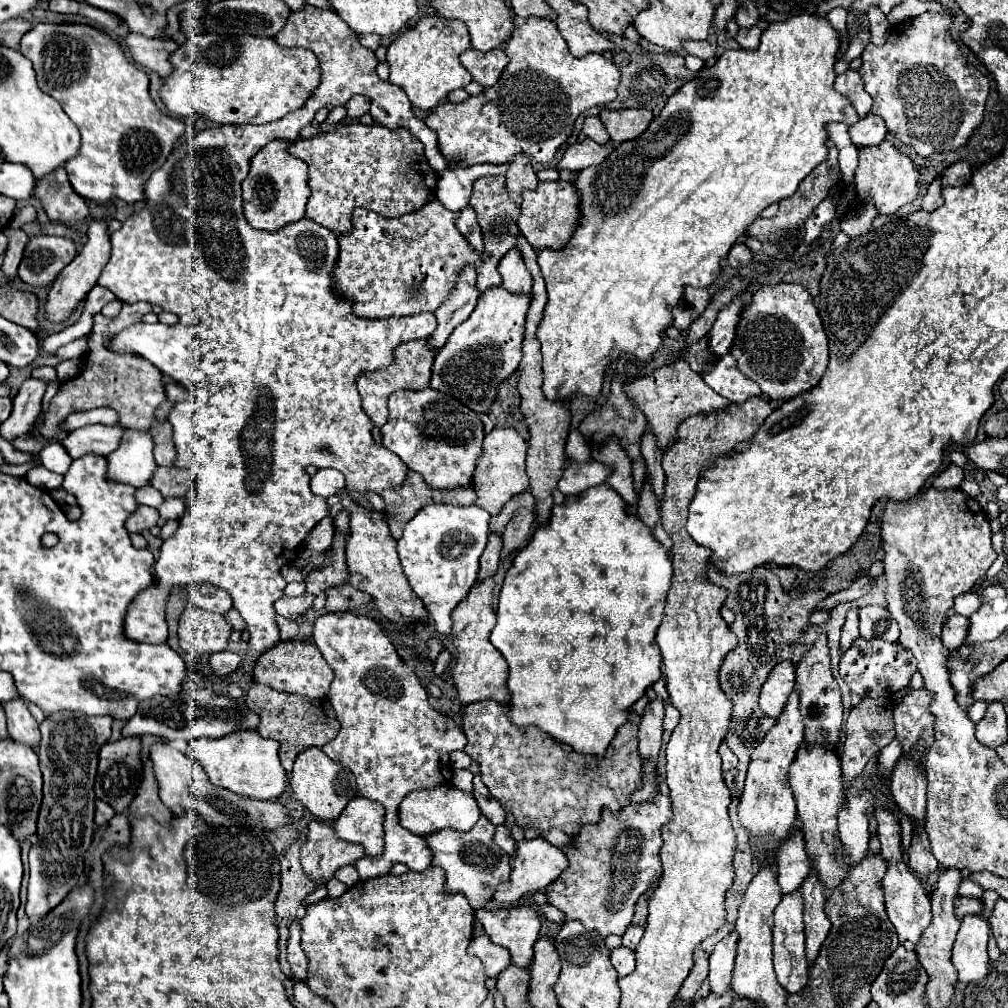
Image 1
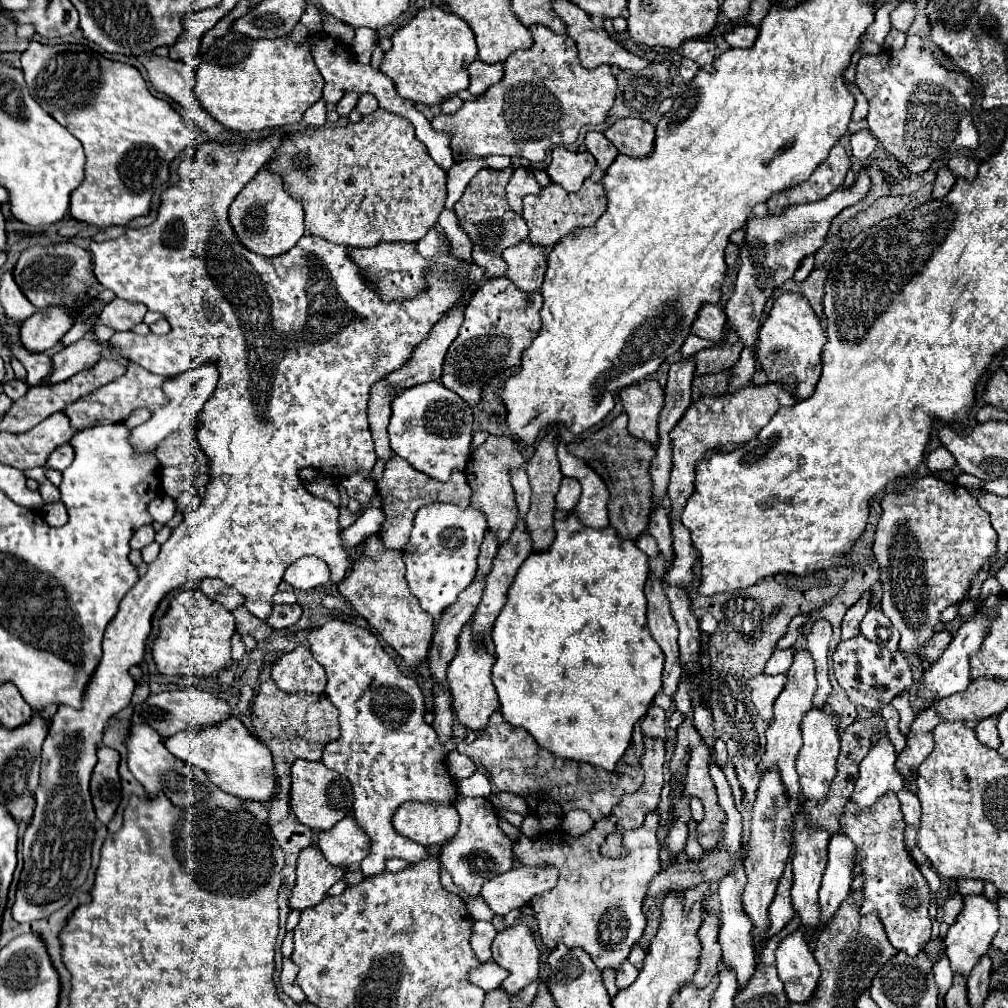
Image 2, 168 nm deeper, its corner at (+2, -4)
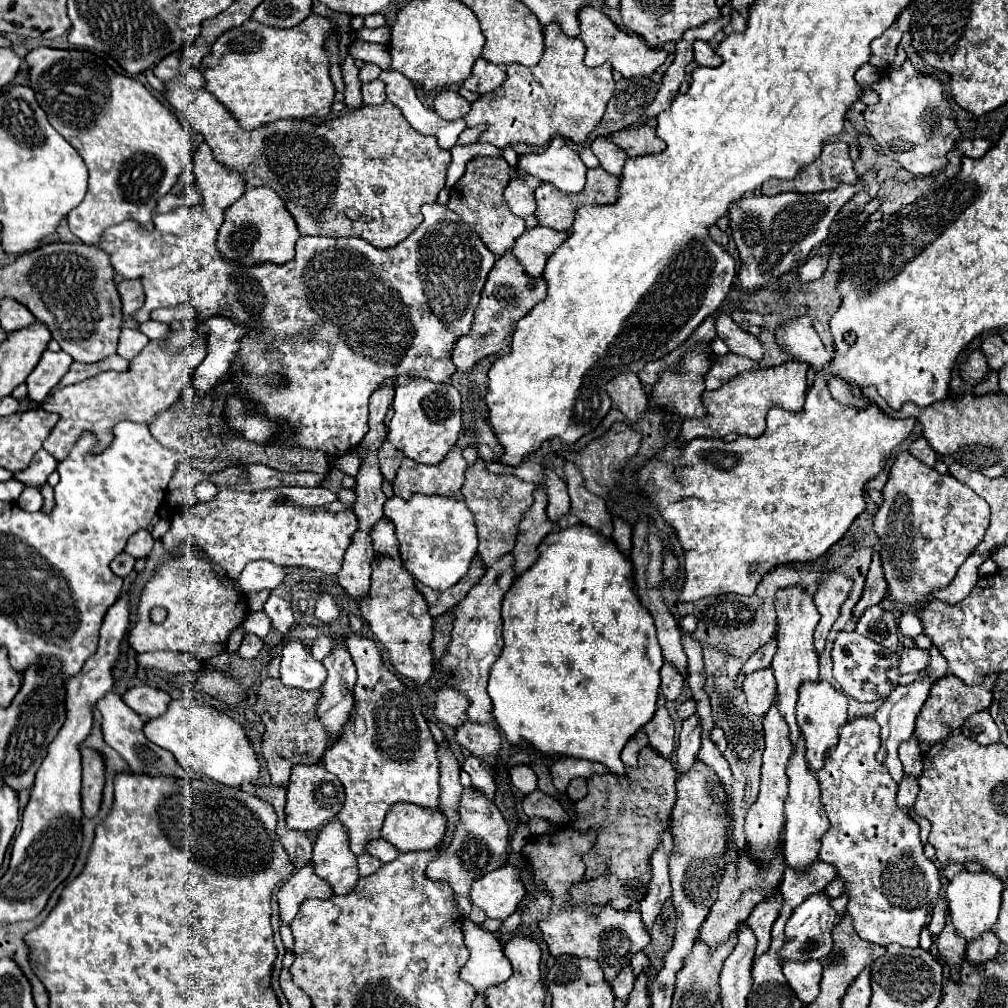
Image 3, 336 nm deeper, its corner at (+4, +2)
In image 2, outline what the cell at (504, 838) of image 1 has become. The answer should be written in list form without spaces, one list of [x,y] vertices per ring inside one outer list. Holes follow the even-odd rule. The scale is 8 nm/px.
[[[659,811],[647,815],[639,829],[623,833],[623,847],[627,849],[627,855],[607,859],[601,855],[599,847],[605,837],[615,831],[615,825],[615,817],[607,815],[599,819],[591,831],[579,837],[553,831],[543,833],[537,839],[521,835],[513,841],[513,855],[523,865],[555,865],[559,869],[559,883],[551,891],[531,899],[543,943],[549,949],[557,943],[565,943],[567,947],[583,947],[599,969],[617,969],[627,959],[631,947],[641,939],[645,929],[641,903],[647,893],[647,883],[651,883],[651,879],[661,871],[659,841],[655,837],[659,827]]]

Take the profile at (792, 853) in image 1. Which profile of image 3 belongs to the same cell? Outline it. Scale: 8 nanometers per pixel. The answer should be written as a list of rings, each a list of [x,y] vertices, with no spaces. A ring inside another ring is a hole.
[[[775,889],[775,893],[769,895],[765,901],[761,901],[761,905],[757,905],[753,909],[753,913],[749,915],[749,919],[745,921],[745,925],[749,925],[749,929],[753,929],[753,933],[757,937],[755,959],[761,957],[761,953],[765,953],[765,949],[769,949],[771,925],[777,919],[779,909],[781,909],[781,893],[779,893],[779,889]]]

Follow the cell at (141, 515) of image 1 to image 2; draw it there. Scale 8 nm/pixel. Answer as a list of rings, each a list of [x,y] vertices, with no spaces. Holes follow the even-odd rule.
[[[147,525],[147,527],[141,527],[139,531],[135,531],[135,535],[131,537],[131,549],[143,549],[145,545],[149,545],[153,541],[153,527]]]

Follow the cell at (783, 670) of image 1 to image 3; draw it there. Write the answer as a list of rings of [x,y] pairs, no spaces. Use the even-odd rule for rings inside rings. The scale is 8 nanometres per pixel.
[[[761,669],[751,675],[745,675],[745,697],[749,699],[749,711],[757,717],[763,717],[773,701],[775,677],[771,669]]]

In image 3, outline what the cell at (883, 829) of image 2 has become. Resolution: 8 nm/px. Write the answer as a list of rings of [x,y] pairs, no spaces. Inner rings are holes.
[[[859,717],[847,721],[839,729],[839,743],[829,749],[825,765],[817,771],[817,779],[821,785],[821,801],[831,821],[829,831],[821,839],[823,845],[819,851],[819,859],[823,863],[833,865],[837,869],[837,875],[845,881],[845,895],[849,897],[847,913],[851,915],[853,927],[861,939],[883,947],[887,947],[889,943],[899,943],[903,947],[919,947],[919,933],[925,925],[925,917],[931,905],[929,899],[937,899],[941,879],[935,863],[923,855],[923,845],[919,841],[919,825],[895,801],[897,783],[875,759],[879,747],[879,725],[873,717]]]

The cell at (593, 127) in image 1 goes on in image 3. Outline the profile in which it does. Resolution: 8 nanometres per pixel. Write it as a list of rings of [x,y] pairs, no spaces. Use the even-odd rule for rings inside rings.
[[[599,137],[599,139],[595,139],[595,141],[591,143],[591,151],[593,151],[595,157],[601,161],[601,167],[603,167],[607,173],[621,177],[623,165],[625,165],[625,161],[627,161],[627,153],[625,153],[621,147],[617,147],[611,139]]]

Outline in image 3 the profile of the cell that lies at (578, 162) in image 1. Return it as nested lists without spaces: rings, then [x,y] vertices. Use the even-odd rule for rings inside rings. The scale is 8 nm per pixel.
[[[555,137],[551,145],[541,153],[519,155],[517,175],[533,175],[545,183],[555,185],[563,193],[579,193],[585,187],[587,167],[581,157],[563,143],[563,137]]]

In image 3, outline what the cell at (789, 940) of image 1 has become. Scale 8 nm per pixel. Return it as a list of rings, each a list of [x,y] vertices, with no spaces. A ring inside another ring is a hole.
[[[787,961],[783,965],[783,975],[787,977],[787,983],[805,1005],[813,1003],[819,995],[821,973],[823,973],[823,965],[819,961],[807,961],[807,963]]]

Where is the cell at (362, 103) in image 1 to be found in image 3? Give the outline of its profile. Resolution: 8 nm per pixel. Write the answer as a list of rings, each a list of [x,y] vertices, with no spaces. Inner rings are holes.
[[[375,79],[369,83],[363,83],[363,103],[365,105],[381,105],[385,101],[385,83]]]

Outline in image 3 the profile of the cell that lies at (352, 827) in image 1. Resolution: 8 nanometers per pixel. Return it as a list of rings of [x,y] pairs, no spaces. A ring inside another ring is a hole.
[[[337,819],[329,821],[313,845],[313,871],[329,883],[335,895],[347,895],[355,889],[357,875],[357,857],[349,849],[345,829]]]

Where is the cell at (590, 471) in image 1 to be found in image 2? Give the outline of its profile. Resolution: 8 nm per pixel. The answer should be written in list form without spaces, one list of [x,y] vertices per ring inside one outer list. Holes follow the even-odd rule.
[[[563,477],[561,481],[561,487],[559,487],[559,493],[555,497],[557,501],[557,507],[563,509],[563,511],[573,511],[575,509],[575,503],[579,503],[579,481],[577,479],[567,479]]]

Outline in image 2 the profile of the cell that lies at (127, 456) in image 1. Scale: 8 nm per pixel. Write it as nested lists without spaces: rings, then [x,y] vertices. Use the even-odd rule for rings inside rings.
[[[207,365],[207,367],[199,367],[199,369],[191,369],[179,377],[171,377],[163,383],[163,393],[167,395],[169,403],[165,403],[163,407],[157,407],[153,409],[149,421],[141,423],[139,427],[133,427],[131,429],[131,435],[129,435],[129,443],[131,447],[139,453],[139,455],[149,455],[149,453],[155,453],[157,445],[171,433],[175,433],[181,425],[181,421],[189,415],[189,419],[193,421],[199,411],[203,409],[205,401],[211,397],[215,385],[217,385],[217,379],[219,379],[219,373],[213,365]]]

